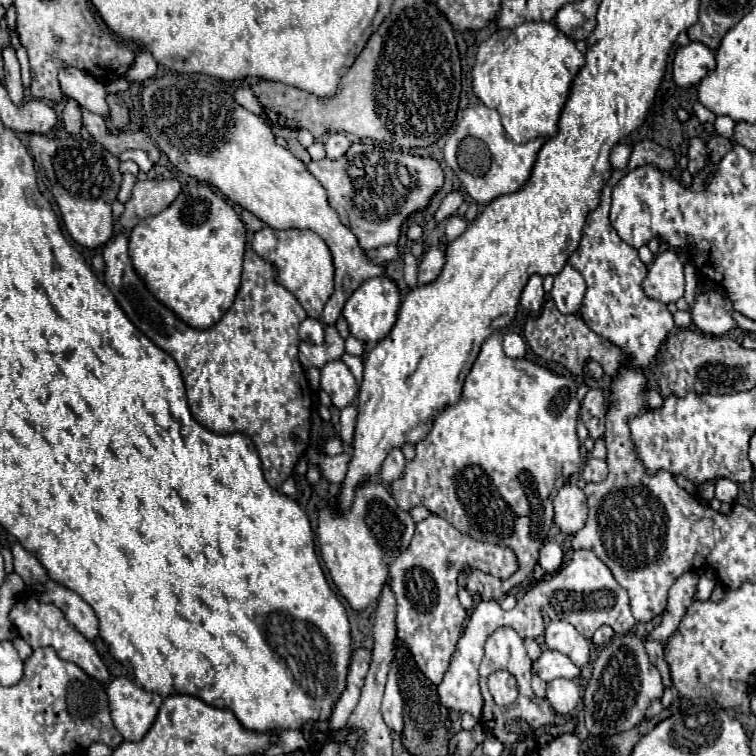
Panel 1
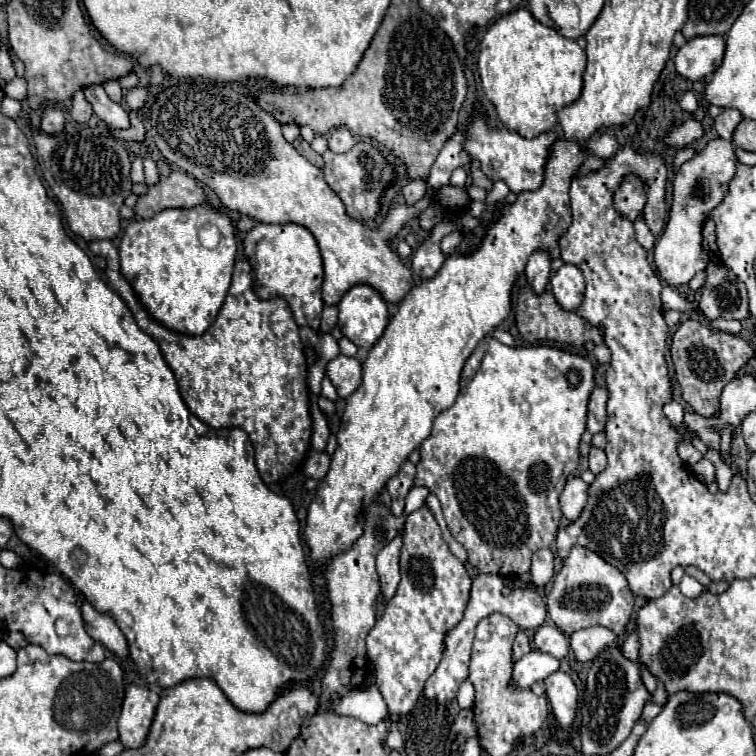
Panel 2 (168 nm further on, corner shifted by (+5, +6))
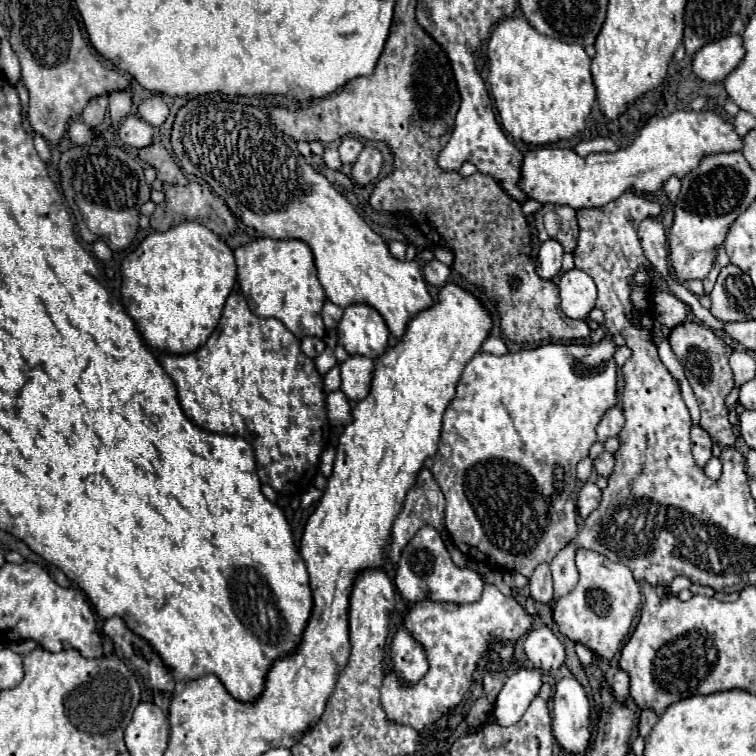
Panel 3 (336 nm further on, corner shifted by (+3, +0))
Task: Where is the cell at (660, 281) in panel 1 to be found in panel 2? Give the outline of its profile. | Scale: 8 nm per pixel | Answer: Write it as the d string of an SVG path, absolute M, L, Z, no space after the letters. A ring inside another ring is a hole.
M724 138L710 140L702 150L694 154L694 158L684 162L682 168L676 172L670 218L662 236L654 246L654 262L658 274L670 286L688 284L696 272L706 270L710 258L702 250L704 220L714 210L714 206L718 206L718 202L722 202L722 198L726 196L726 186L730 178L734 178L734 174L736 174L734 144Z

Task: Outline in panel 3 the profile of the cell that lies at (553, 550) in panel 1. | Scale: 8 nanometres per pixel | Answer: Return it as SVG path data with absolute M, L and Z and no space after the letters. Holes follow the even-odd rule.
M540 564L534 574L530 576L530 596L538 602L552 602L554 590L552 590L552 572L548 564Z

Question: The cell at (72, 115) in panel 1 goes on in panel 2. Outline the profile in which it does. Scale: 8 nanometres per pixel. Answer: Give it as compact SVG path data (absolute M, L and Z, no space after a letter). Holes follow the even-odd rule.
M78 90L78 92L72 96L70 116L72 116L72 120L76 120L76 122L88 122L90 116L92 116L92 106L90 106L90 102L86 100L86 96L84 96L82 90Z

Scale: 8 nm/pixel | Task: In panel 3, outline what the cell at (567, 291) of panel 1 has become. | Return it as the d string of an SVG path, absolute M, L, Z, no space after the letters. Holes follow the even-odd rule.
M572 268L560 276L558 282L562 312L570 318L586 320L596 302L596 284L594 280L578 268Z

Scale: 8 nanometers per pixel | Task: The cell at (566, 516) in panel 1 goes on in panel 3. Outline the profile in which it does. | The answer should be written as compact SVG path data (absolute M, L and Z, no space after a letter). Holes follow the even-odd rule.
M588 480L578 494L578 508L576 508L578 516L586 518L592 510L598 508L598 502L600 502L600 488Z

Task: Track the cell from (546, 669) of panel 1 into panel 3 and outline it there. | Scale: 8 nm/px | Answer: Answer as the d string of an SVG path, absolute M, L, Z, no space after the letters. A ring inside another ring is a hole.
M520 668L518 672L514 672L506 680L494 706L494 716L498 724L508 726L520 720L532 698L538 694L540 686L542 686L542 672L538 668Z

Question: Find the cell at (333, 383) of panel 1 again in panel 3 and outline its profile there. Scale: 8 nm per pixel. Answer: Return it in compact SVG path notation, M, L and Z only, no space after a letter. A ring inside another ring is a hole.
M348 356L344 362L338 364L342 374L340 390L346 394L350 402L358 402L368 396L368 388L372 382L374 360L366 356Z

